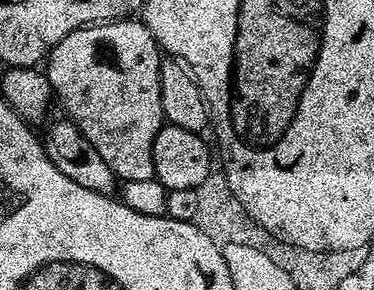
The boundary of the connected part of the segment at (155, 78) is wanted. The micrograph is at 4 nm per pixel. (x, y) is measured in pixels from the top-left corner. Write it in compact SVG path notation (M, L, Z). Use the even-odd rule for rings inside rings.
M128 17L125 19L112 19L106 23L93 23L86 27L79 27L73 33L69 33L60 41L51 54L45 60L45 74L47 80L51 82L51 89L54 98L64 107L66 118L75 123L81 129L81 133L89 141L89 145L93 145L93 149L97 149L97 153L101 153L101 157L105 161L105 165L109 165L109 169L113 169L113 173L123 181L145 181L146 179L155 178L155 166L153 165L153 141L157 137L157 133L165 125L163 110L161 109L161 73L159 72L159 64L161 62L161 48L156 43L153 33L149 33L149 29L138 18Z

